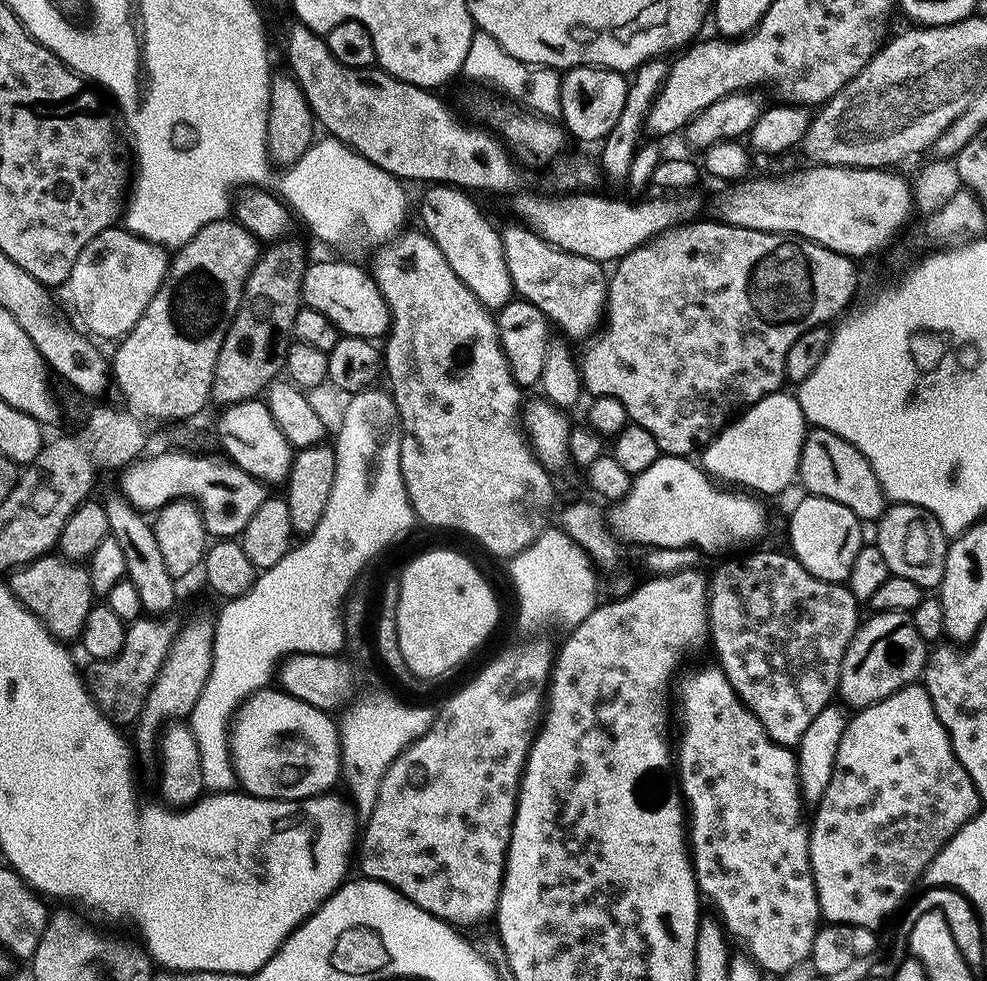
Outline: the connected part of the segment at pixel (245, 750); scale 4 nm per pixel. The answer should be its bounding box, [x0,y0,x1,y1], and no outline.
[228,686,342,800]

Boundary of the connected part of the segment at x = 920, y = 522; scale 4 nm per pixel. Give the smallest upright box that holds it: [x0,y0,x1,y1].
[874,502,950,590]

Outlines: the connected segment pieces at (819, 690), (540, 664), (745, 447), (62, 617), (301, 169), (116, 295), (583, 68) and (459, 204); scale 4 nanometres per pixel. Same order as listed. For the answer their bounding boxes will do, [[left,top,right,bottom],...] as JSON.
[[708,552,860,747],[358,644,554,926],[702,390,805,496],[10,554,94,642],[279,139,408,244],[66,226,169,342],[560,64,629,141],[420,184,513,310]]

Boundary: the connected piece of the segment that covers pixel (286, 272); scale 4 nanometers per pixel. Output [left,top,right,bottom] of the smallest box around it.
[210,243,306,405]

